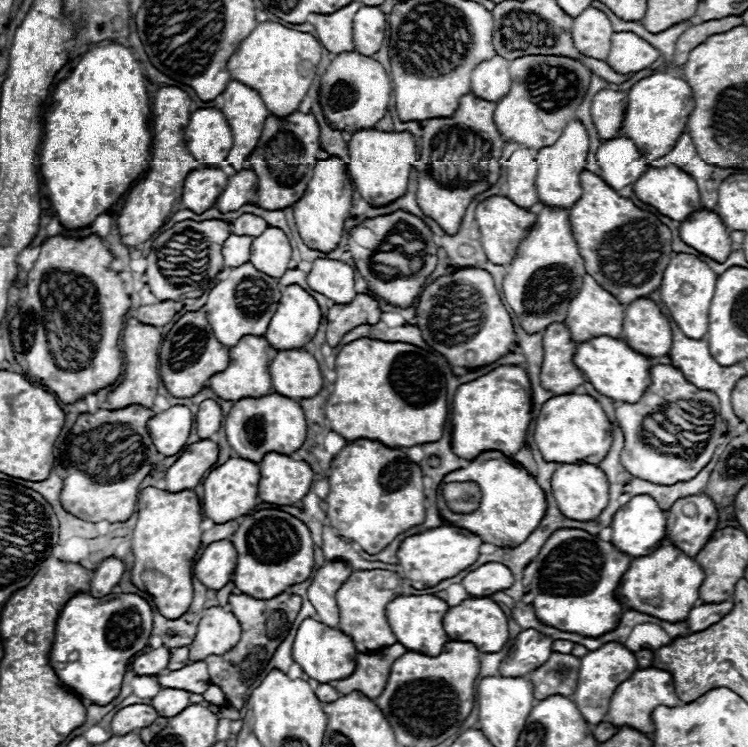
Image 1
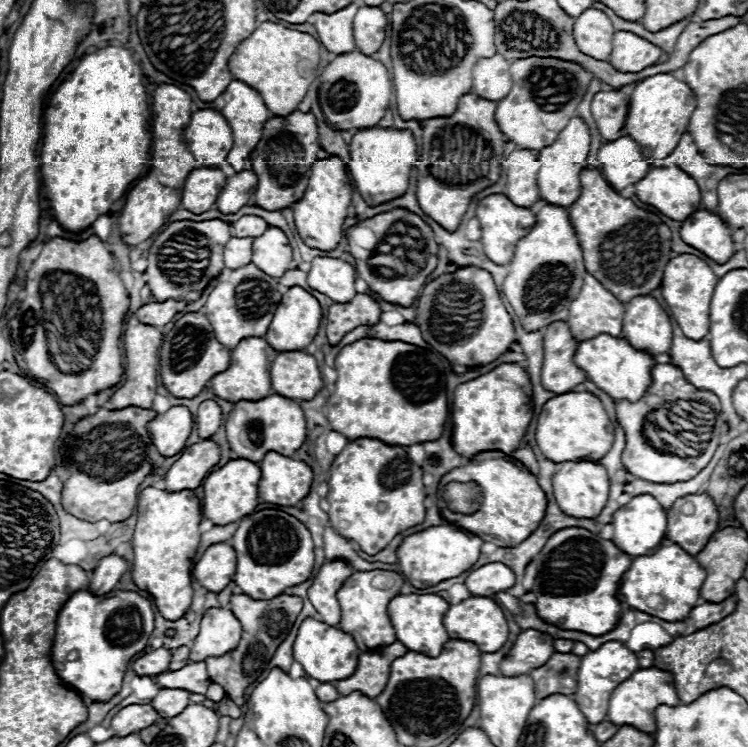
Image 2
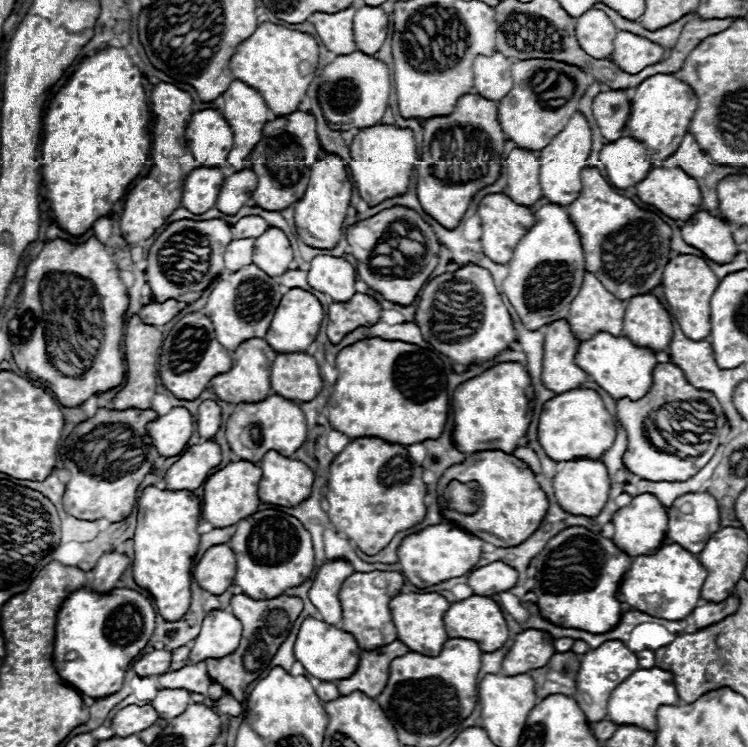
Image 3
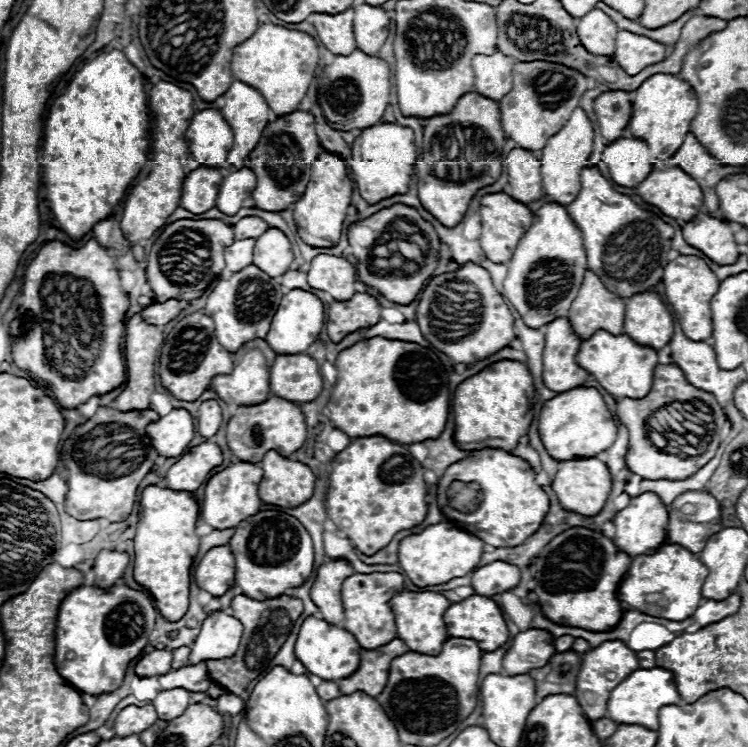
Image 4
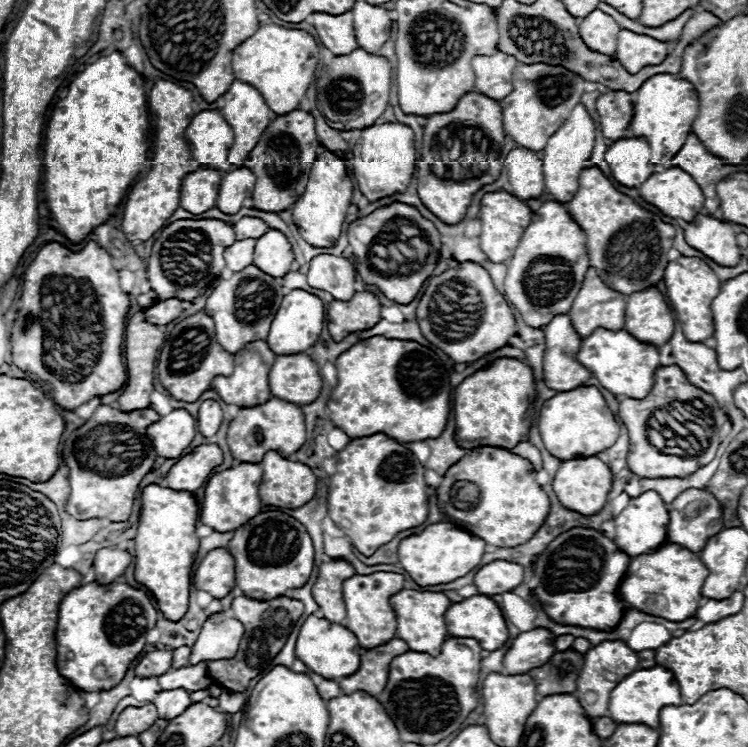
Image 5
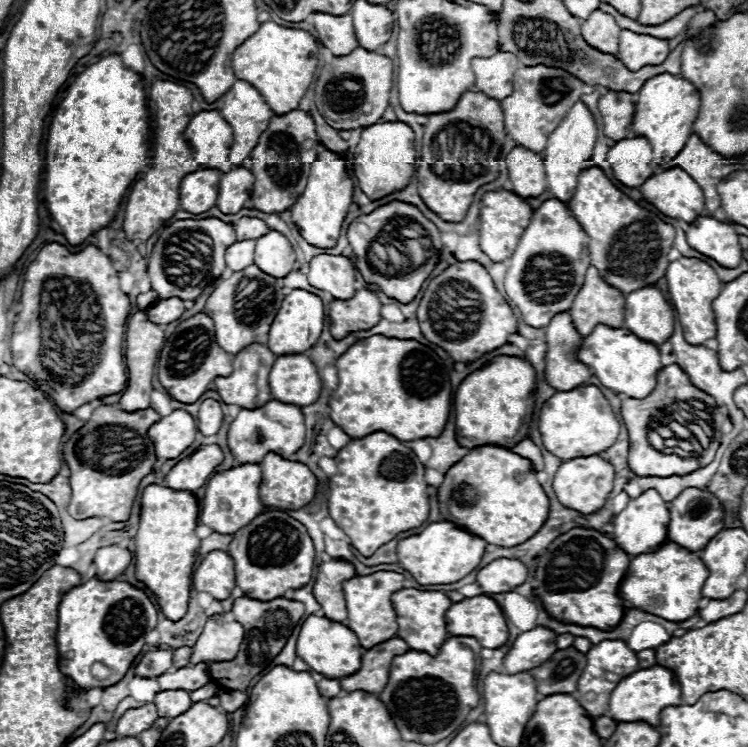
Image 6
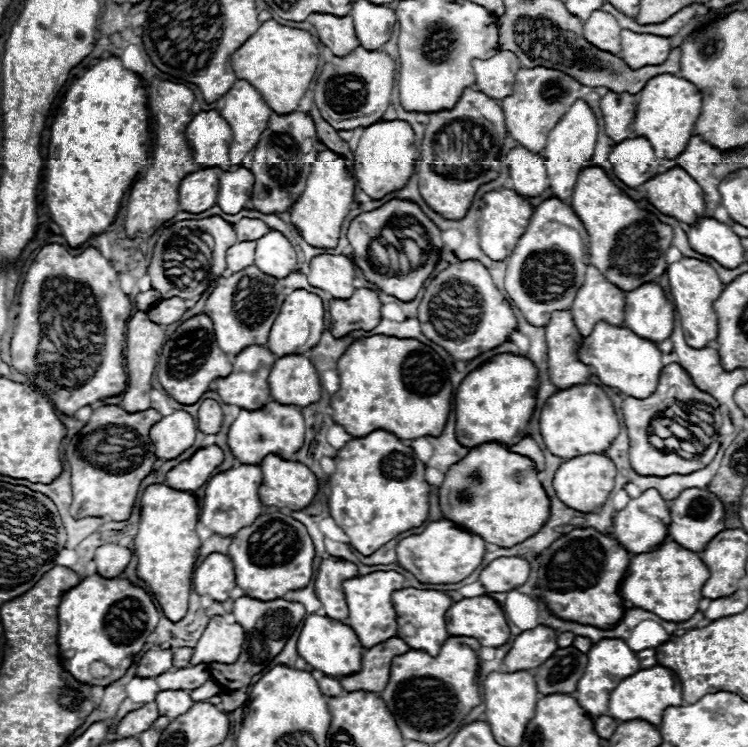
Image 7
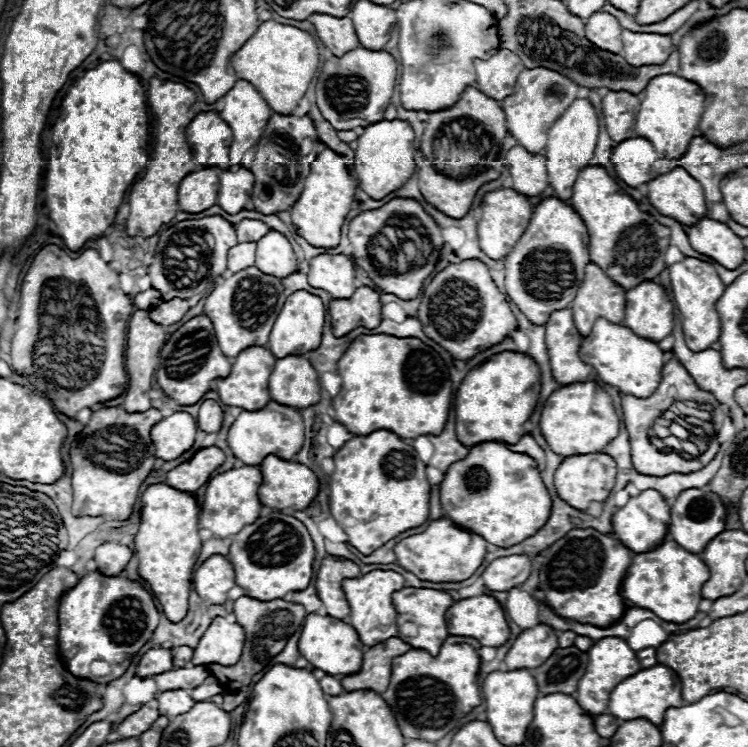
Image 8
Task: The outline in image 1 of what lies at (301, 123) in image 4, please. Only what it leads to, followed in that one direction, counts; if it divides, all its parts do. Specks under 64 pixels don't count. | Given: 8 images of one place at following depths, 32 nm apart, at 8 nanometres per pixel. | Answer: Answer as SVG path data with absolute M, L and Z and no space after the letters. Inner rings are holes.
M294 112L290 116L278 118L270 116L264 124L264 136L258 148L248 156L252 170L258 176L256 204L266 210L282 210L298 202L312 178L312 168L316 162L316 152L320 150L318 142L318 122L314 114Z

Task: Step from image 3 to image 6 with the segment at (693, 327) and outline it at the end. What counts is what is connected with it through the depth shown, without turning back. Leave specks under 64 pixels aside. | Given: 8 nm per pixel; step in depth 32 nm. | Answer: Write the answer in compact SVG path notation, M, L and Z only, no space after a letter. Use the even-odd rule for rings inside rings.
M680 258L666 268L666 280L668 280L668 292L672 296L674 310L678 314L678 320L684 330L686 342L694 346L702 346L706 340L716 336L716 316L712 310L714 298L722 292L722 282L716 276L714 268L698 258Z

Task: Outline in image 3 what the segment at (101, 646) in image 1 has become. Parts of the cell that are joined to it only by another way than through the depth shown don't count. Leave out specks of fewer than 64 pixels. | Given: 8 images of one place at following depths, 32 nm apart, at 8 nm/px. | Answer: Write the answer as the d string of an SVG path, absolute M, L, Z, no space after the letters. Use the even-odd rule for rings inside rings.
M92 588L74 590L58 610L54 654L68 654L74 650L78 656L76 660L54 662L60 678L92 698L114 694L120 690L132 658L148 644L154 632L154 620L156 612L152 602L136 590L115 588L106 594Z

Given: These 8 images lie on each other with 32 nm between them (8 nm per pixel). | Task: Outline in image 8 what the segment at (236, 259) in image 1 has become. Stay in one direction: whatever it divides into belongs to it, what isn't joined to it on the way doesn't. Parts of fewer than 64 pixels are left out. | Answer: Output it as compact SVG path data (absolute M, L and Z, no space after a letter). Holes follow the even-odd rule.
M256 242L236 244L234 248L228 250L228 270L234 274L246 270L254 266L254 258L256 258Z

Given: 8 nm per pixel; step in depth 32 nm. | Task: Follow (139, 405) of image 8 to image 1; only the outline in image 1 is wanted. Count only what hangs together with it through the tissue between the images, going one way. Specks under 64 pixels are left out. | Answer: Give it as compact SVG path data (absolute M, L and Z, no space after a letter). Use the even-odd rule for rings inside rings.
M130 318L126 322L124 334L122 334L122 350L124 350L124 374L116 390L108 394L108 404L114 410L140 404L144 408L154 406L154 398L158 394L158 352L162 344L162 334L156 326L148 326L138 322L136 318Z

